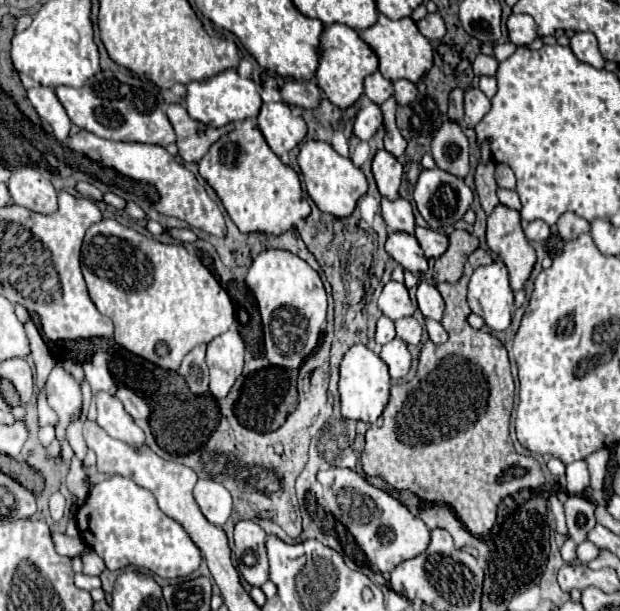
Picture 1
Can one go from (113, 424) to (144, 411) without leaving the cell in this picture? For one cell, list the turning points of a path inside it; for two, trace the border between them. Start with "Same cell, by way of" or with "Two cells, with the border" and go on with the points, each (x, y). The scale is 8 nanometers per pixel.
Two cells, with the border (111, 393), (111, 395), (114, 395), (114, 398), (118, 398), (118, 400), (122, 402), (124, 408), (126, 409), (126, 412), (134, 420)

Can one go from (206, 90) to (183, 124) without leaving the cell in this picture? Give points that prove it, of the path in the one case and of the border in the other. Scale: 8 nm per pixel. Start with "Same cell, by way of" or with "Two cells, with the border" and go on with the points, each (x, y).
Two cells, with the border (184, 104), (187, 108), (188, 114), (194, 120), (202, 122), (202, 124), (205, 124), (206, 126), (222, 127), (227, 126), (229, 123), (237, 123)

